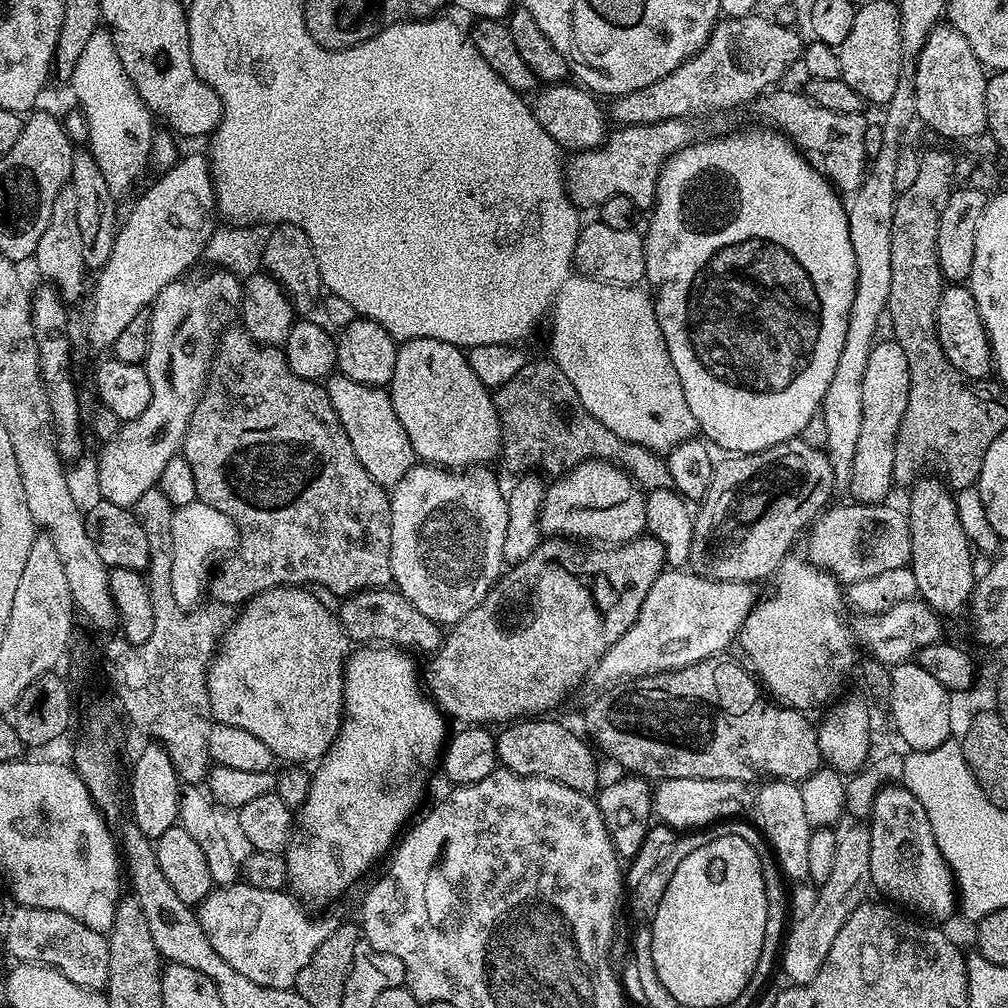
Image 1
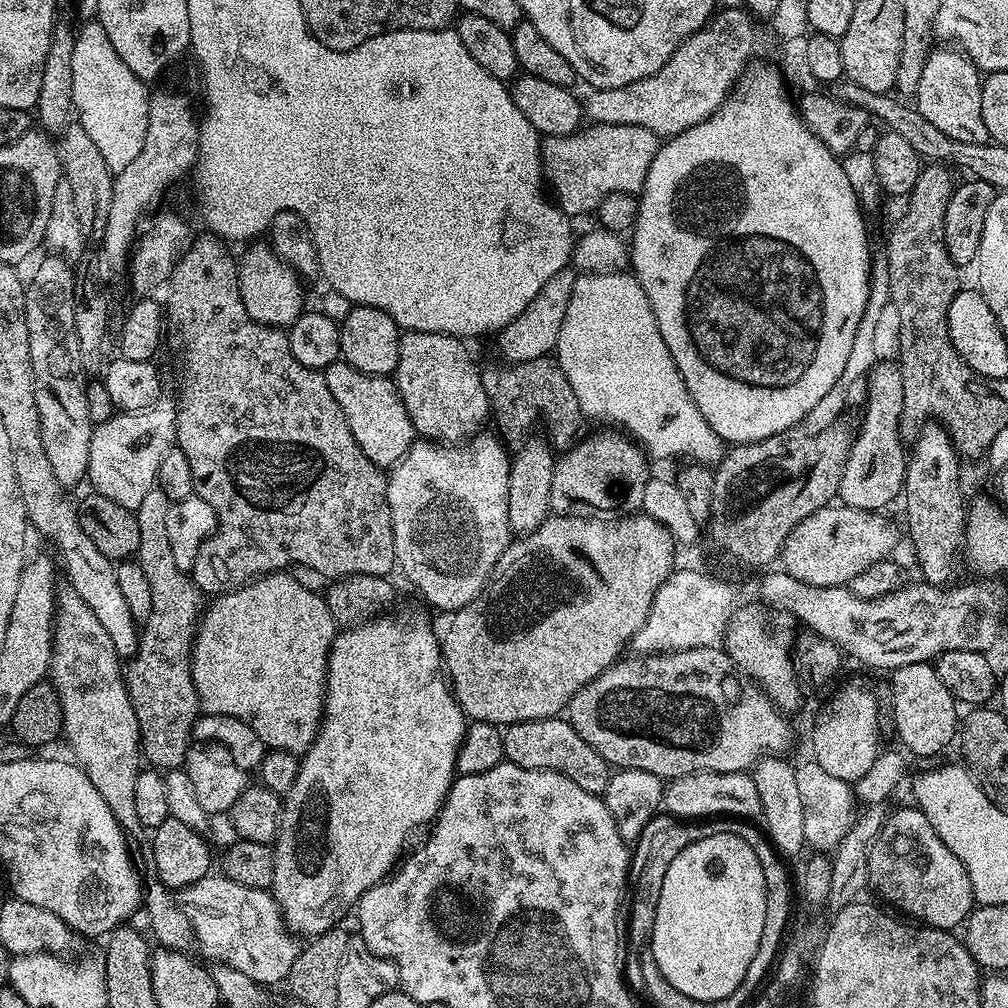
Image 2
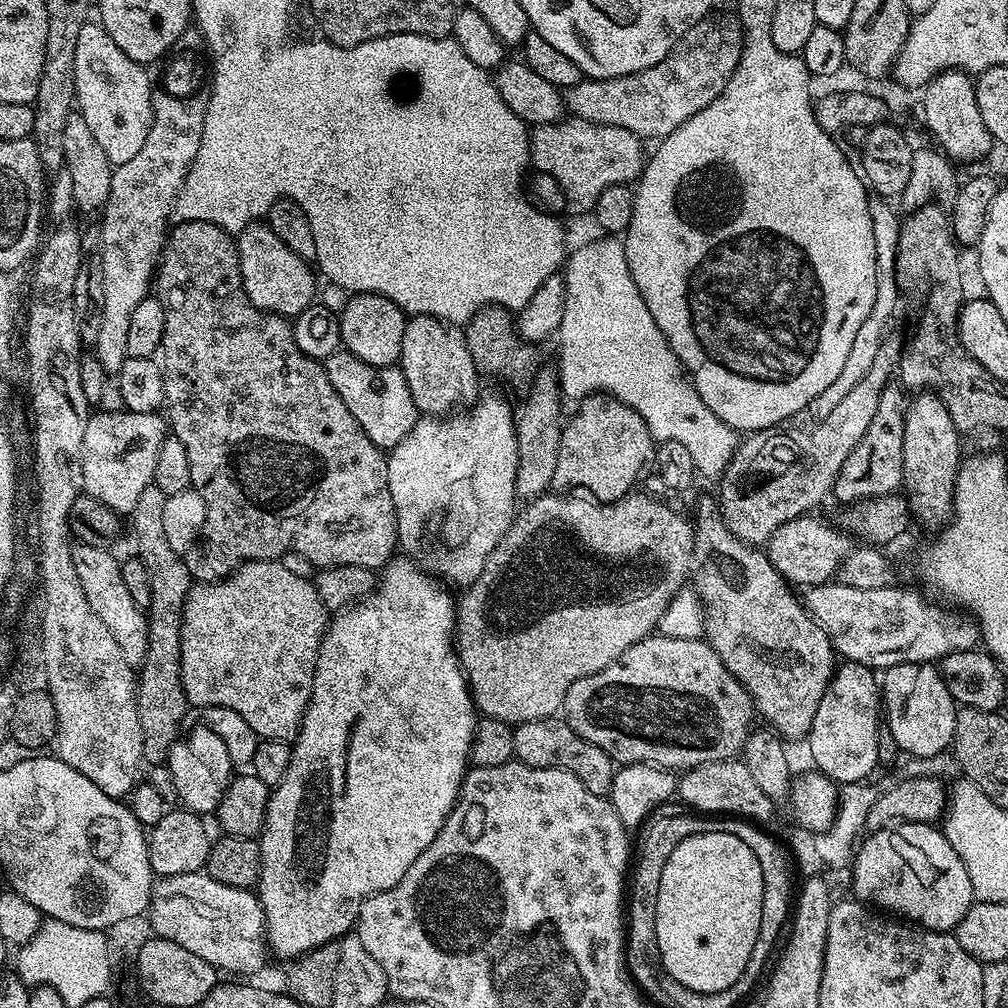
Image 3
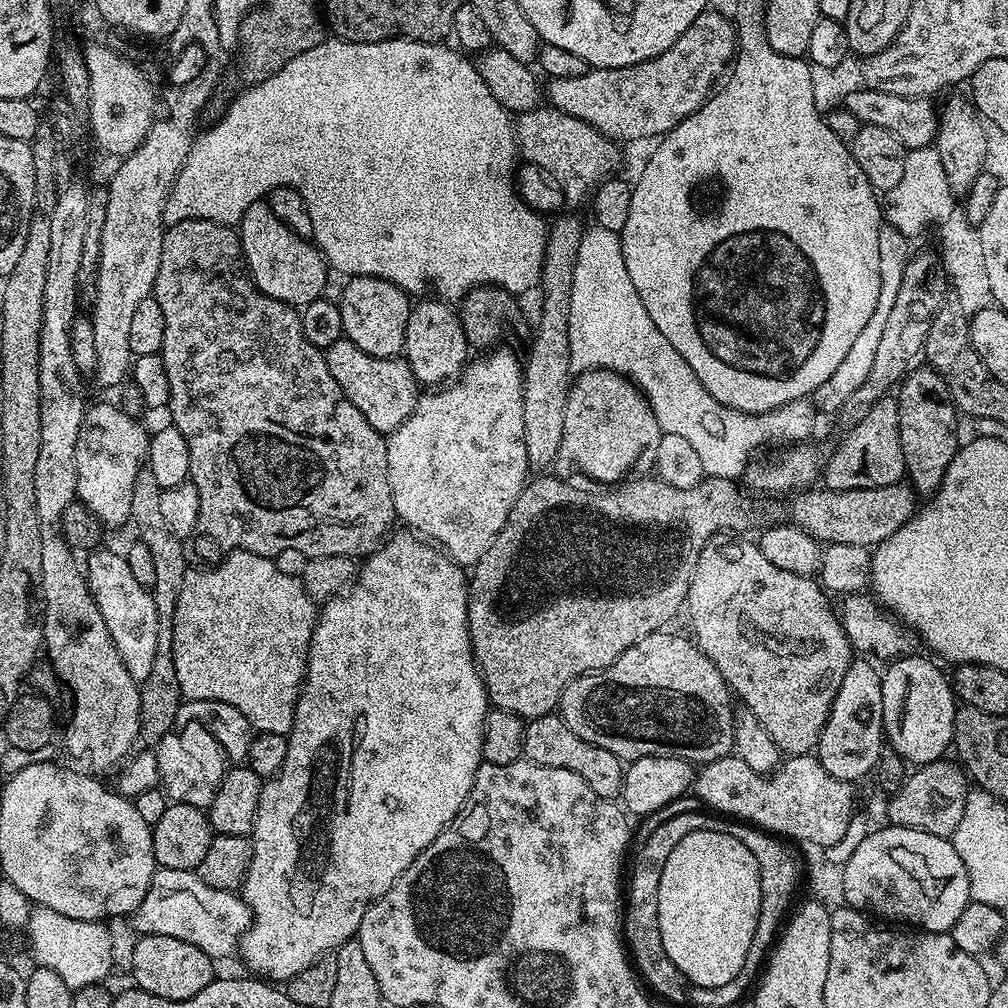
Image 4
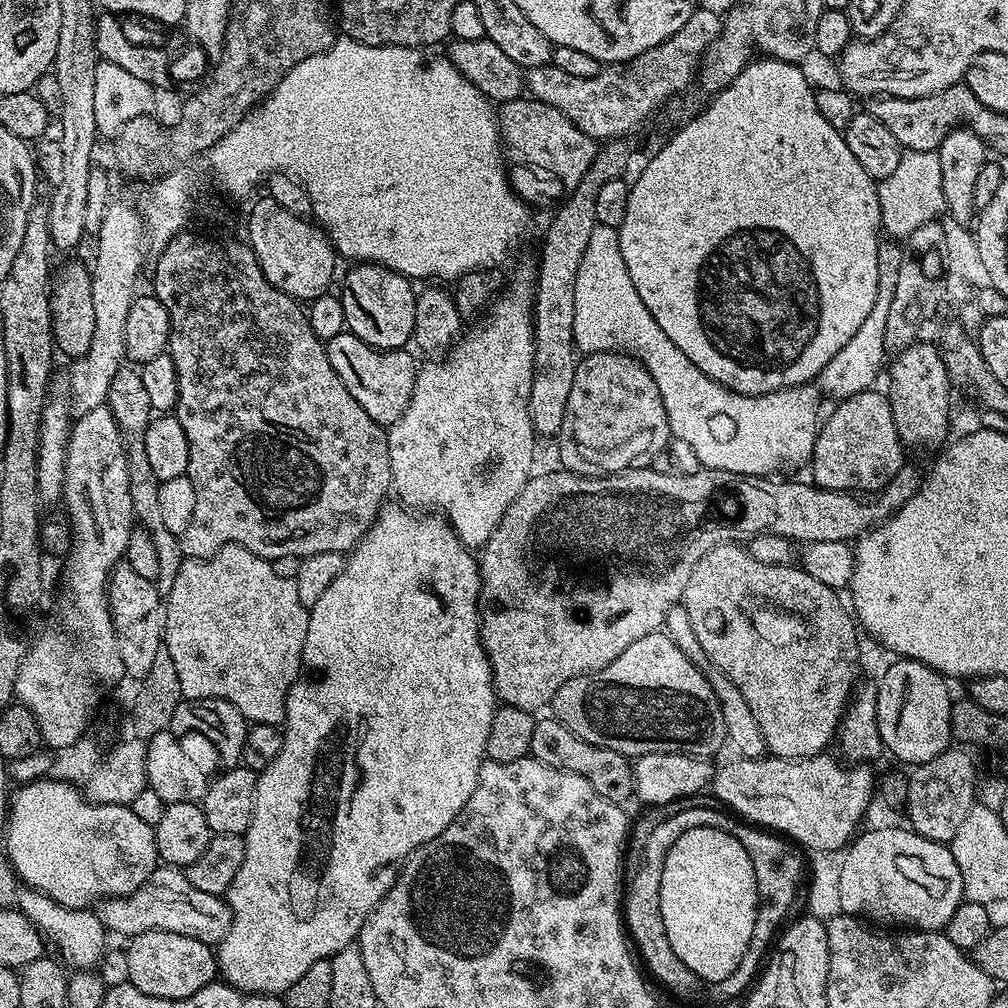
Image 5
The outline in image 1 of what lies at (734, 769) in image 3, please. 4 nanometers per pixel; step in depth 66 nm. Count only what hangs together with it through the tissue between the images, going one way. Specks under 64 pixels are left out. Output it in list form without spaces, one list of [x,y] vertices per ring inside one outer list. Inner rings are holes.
[[[670,778],[661,780],[655,785],[652,793],[652,810],[655,819],[661,825],[668,825],[675,830],[697,830],[723,821],[725,818],[736,818],[744,807],[749,807],[750,792],[747,792],[745,781],[715,780],[714,778]]]

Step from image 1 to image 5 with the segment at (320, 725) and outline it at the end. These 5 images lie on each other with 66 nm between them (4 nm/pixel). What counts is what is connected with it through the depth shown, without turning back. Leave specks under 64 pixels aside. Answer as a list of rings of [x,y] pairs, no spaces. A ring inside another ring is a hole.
[[[227,544],[222,546],[209,560],[181,559],[180,569],[174,578],[171,587],[166,590],[164,601],[164,639],[162,647],[170,654],[174,662],[174,670],[178,670],[178,682],[180,694],[186,700],[225,700],[235,706],[243,714],[244,719],[255,724],[279,725],[286,714],[286,698],[292,683],[300,674],[302,662],[302,646],[306,642],[306,626],[308,625],[309,609],[298,598],[295,579],[283,576],[273,561],[265,560],[264,557],[246,550],[240,544]]]

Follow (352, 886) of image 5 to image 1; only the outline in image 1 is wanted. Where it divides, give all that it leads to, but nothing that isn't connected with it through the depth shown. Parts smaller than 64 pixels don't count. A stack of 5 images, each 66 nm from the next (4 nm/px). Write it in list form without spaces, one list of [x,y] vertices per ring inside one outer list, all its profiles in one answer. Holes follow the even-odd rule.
[[[391,646],[357,649],[344,662],[340,730],[328,753],[319,758],[316,772],[314,768],[311,773],[306,802],[295,809],[292,833],[282,853],[288,871],[287,887],[308,906],[350,887],[359,876],[371,870],[379,856],[389,855],[401,835],[400,827],[413,819],[412,811],[420,804],[420,795],[424,792],[424,776],[420,772],[441,759],[446,743],[446,717],[422,687],[421,673],[418,668],[416,672],[412,661],[415,659],[407,651]]]

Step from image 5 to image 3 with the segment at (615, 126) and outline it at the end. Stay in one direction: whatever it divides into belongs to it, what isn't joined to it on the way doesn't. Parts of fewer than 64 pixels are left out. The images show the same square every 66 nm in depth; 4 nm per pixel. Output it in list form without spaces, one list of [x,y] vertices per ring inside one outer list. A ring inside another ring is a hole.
[[[709,14],[699,20],[672,48],[672,55],[667,56],[658,66],[650,66],[650,70],[642,70],[638,74],[626,74],[622,78],[610,78],[609,80],[581,79],[580,83],[567,89],[566,108],[577,120],[586,122],[598,122],[606,126],[622,126],[622,130],[630,130],[635,136],[649,138],[663,138],[669,136],[686,118],[694,118],[698,110],[710,106],[714,98],[726,86],[730,74],[738,66],[738,58],[742,54],[744,45],[744,31],[740,25],[740,19],[735,14],[728,16],[716,16]]]

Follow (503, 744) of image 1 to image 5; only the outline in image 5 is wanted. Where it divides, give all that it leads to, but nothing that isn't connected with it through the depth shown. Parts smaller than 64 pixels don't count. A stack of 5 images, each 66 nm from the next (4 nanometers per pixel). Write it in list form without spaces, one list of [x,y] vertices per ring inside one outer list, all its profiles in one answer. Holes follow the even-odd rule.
[[[555,718],[537,719],[534,735],[530,738],[531,759],[542,762],[551,768],[561,768],[567,772],[578,774],[602,794],[612,804],[623,805],[624,800],[632,800],[634,778],[632,777],[633,761],[629,757],[618,754],[618,750],[610,750],[606,746],[594,746],[578,734],[574,734],[562,721]]]

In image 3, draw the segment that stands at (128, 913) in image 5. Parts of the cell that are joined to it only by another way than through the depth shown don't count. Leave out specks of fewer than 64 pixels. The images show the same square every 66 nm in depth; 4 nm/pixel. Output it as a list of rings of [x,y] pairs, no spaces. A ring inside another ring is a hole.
[[[206,872],[157,879],[148,915],[159,939],[178,943],[219,971],[252,974],[260,971],[268,959],[265,917],[259,897],[251,889],[226,886]]]

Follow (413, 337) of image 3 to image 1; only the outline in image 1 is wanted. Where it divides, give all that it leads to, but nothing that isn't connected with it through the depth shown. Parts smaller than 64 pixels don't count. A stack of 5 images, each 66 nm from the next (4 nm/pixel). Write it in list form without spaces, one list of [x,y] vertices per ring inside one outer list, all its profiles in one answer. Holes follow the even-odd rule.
[[[414,338],[403,341],[397,347],[394,374],[388,388],[388,396],[410,438],[413,453],[423,463],[449,470],[467,470],[473,466],[491,465],[491,460],[501,455],[500,423],[496,413],[493,393],[474,374],[465,349],[456,344],[442,342],[438,338]]]

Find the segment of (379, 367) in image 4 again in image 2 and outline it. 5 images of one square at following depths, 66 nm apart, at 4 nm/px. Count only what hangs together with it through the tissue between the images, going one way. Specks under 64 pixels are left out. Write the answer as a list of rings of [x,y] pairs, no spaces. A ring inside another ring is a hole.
[[[343,358],[323,369],[323,373],[326,386],[330,386],[330,394],[334,394],[334,402],[338,402],[346,418],[346,426],[350,426],[350,434],[354,434],[354,442],[358,442],[362,454],[366,454],[366,458],[380,469],[391,469],[412,449],[417,439],[416,427],[410,422],[410,414],[406,414],[395,379],[366,374],[350,366]]]

